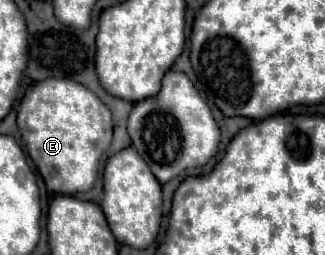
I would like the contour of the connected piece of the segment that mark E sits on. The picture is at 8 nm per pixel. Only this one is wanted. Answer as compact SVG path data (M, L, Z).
M67 78L35 82L19 104L17 126L49 192L77 194L93 188L99 158L111 146L113 122L109 108L91 90Z

